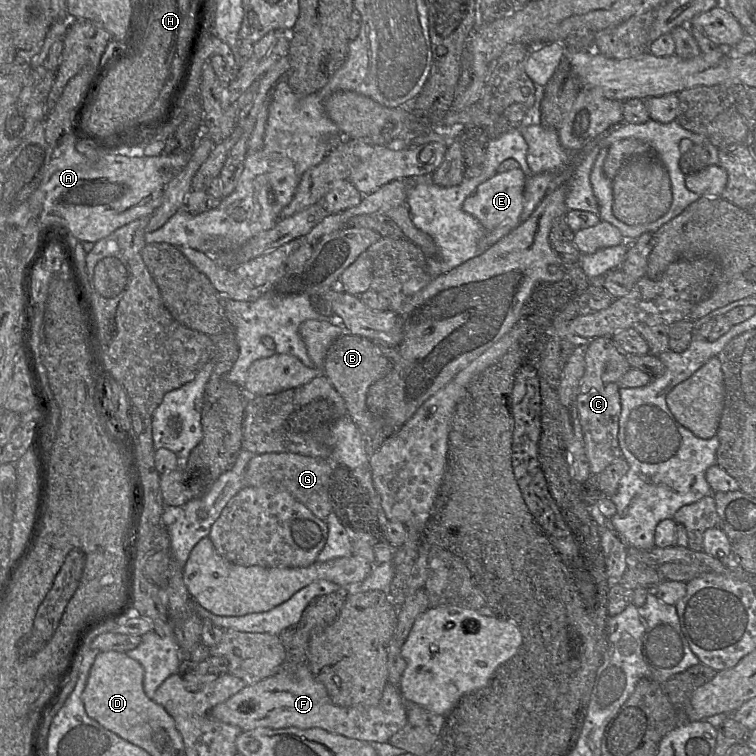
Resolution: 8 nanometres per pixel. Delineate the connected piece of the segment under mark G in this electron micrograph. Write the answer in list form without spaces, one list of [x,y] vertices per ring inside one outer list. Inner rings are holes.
[[[265,453],[255,455],[248,463],[245,473],[245,487],[257,487],[270,481],[277,481],[299,502],[305,505],[317,518],[325,520],[333,511],[330,503],[330,481],[336,466],[329,459],[316,458],[298,453]]]

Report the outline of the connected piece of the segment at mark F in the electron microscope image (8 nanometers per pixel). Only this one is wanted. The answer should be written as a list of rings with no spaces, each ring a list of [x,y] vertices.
[[[299,664],[287,669],[280,669],[276,674],[244,687],[226,701],[215,705],[209,711],[209,717],[237,726],[242,731],[253,730],[259,727],[273,729],[288,727],[300,729],[321,728],[330,733],[343,735],[348,738],[377,743],[389,742],[390,738],[407,723],[405,700],[397,686],[388,682],[384,687],[380,701],[374,706],[342,707],[335,705],[331,701],[325,686],[314,678],[308,664]]]

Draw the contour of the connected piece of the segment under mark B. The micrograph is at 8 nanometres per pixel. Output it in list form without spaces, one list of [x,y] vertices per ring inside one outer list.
[[[353,334],[343,335],[332,344],[322,368],[322,375],[328,378],[343,398],[347,415],[362,431],[368,455],[376,451],[386,438],[396,431],[395,427],[371,413],[366,404],[370,386],[389,374],[392,368],[392,361],[381,352],[373,340]]]

